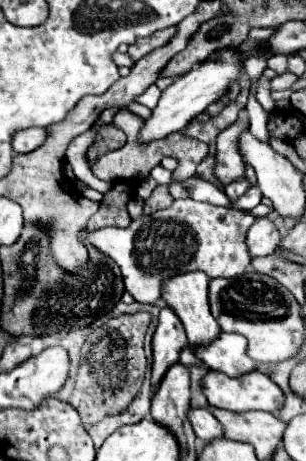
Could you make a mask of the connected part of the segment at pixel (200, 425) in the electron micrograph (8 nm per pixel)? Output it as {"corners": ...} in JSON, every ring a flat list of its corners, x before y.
{"corners":[[189,409,187,413,195,435,201,441,213,441,217,437,223,437,221,433,221,423,213,417,213,413,209,409]]}

